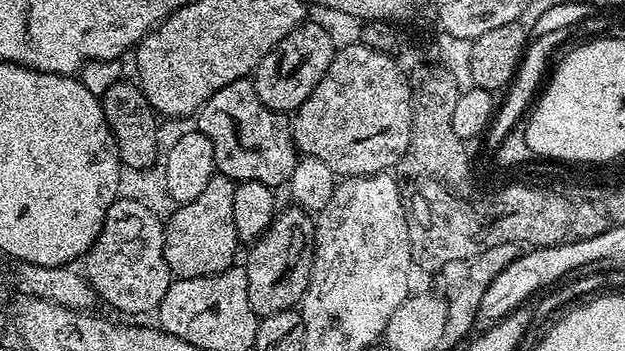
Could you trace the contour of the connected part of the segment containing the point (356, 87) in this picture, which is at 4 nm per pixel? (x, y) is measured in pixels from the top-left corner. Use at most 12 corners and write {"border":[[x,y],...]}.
{"border":[[354,41],[291,119],[334,175],[396,168],[413,100],[392,54]]}

